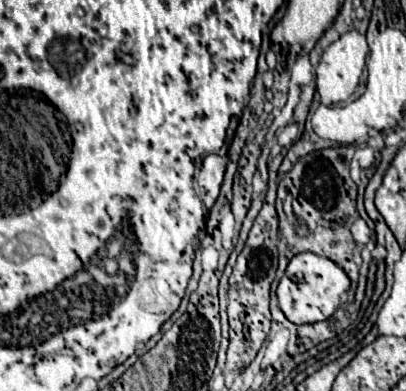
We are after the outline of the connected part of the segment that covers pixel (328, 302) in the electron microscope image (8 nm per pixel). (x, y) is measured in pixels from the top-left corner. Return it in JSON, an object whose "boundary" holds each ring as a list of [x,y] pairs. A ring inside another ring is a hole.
{"boundary":[[[303,252],[291,258],[279,286],[277,286],[277,298],[279,308],[285,314],[285,318],[293,324],[315,324],[323,322],[333,316],[333,312],[339,308],[341,294],[345,294],[351,286],[349,276],[343,268],[339,268],[335,262],[331,262],[325,256],[317,256],[313,252]]]}

